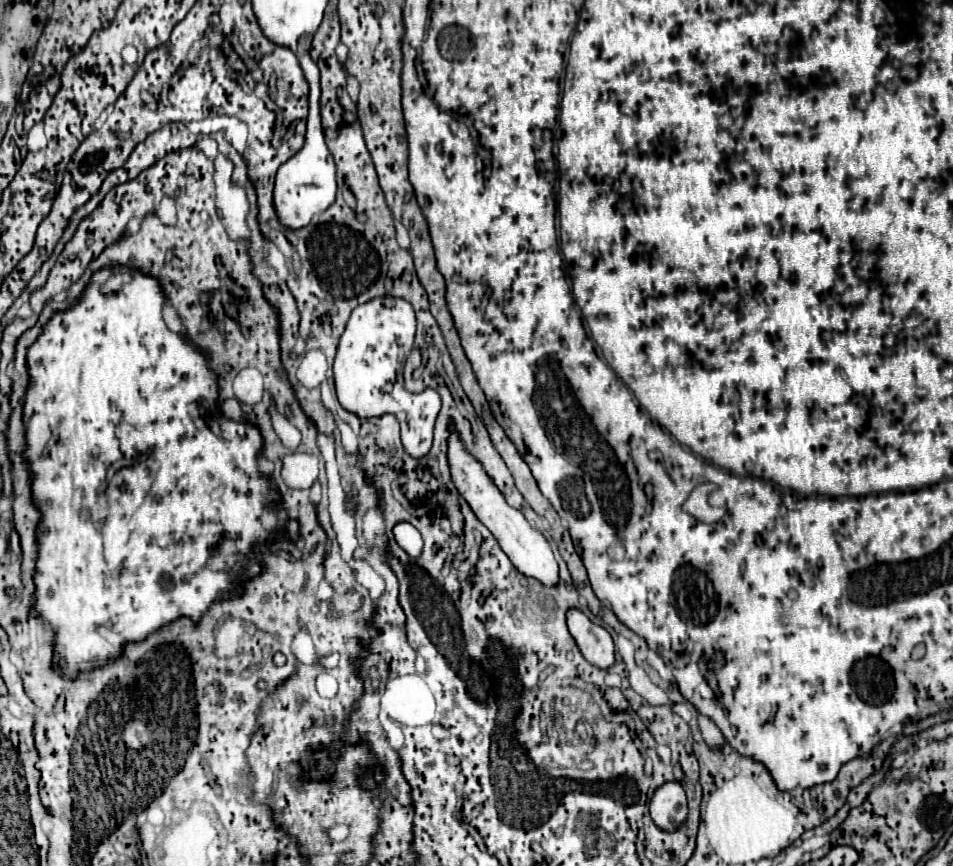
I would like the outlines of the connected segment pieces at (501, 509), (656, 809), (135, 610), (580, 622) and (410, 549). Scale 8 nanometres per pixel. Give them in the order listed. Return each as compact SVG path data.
M450 425L450 437L448 437L448 463L450 463L450 473L452 473L452 481L454 481L456 489L468 501L468 505L472 507L476 517L498 539L502 551L508 555L508 559L514 563L514 567L520 573L534 577L548 587L556 585L558 583L558 563L554 559L554 553L552 553L548 541L544 539L544 535L540 531L536 531L526 521L526 517L518 509L514 509L506 503L504 495L500 493L500 489L496 489L492 477L488 477L488 473L480 465L480 461L476 461L476 457L472 457L472 453L468 453L468 449L464 449L464 443L460 441L460 435L456 433L454 425Z
M668 781L656 789L650 801L650 815L662 831L676 831L686 821L686 793L678 781Z
M112 267L94 273L92 283L86 287L82 299L74 307L56 313L44 325L42 335L28 349L30 387L24 401L24 419L26 419L24 457L28 459L30 469L34 471L32 491L34 495L40 495L42 509L48 513L48 525L46 525L46 533L40 539L40 557L34 573L36 607L32 609L32 613L42 615L54 627L56 631L54 659L56 661L64 659L66 669L60 667L60 673L68 673L72 677L82 669L92 669L94 665L110 663L114 657L122 653L124 641L140 641L150 633L158 631L164 623L174 621L182 615L188 615L190 619L198 621L212 601L216 601L218 597L228 597L230 589L226 585L226 579L220 573L210 571L208 567L210 547L214 547L220 541L222 531L234 541L238 541L238 549L246 551L246 555L254 555L250 549L254 543L266 543L278 535L278 531L274 529L264 529L260 521L264 511L274 509L276 501L280 501L280 495L272 479L258 469L258 457L262 451L262 435L258 427L242 421L232 421L216 411L218 409L216 373L208 367L206 357L202 355L200 349L196 349L192 343L184 341L182 335L172 333L166 327L162 319L162 307L166 297L164 291L160 289L160 283L144 273L136 273L136 283L130 283L132 277L134 273L128 267Z
M570 609L566 617L568 617L566 619L568 629L572 637L576 639L586 661L590 661L592 665L600 669L608 669L614 663L614 643L612 643L610 633L604 627L592 623L578 609Z
M400 521L400 523L394 525L392 531L394 531L396 543L398 543L410 557L418 557L418 555L422 553L422 535L420 535L420 531L418 531L414 525L410 525L410 523L406 523L406 521Z

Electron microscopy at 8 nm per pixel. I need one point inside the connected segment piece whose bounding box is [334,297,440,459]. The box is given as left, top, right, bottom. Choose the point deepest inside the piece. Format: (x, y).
(368, 367)

